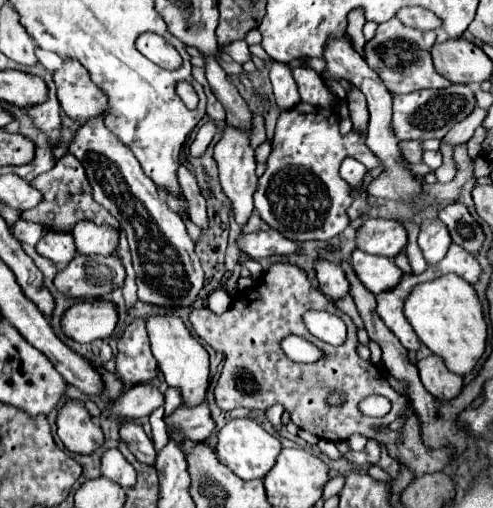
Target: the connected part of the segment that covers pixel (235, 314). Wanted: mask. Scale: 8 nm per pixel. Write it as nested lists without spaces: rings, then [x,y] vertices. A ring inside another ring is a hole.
[[[274,264],[260,278],[258,288],[254,288],[248,294],[240,294],[240,298],[234,302],[234,306],[228,312],[218,316],[208,308],[194,308],[190,312],[190,324],[198,334],[198,338],[208,342],[214,350],[224,352],[226,356],[222,376],[218,378],[214,390],[216,404],[220,406],[220,410],[234,410],[234,408],[266,410],[268,406],[278,402],[290,412],[290,420],[298,428],[308,430],[330,442],[348,440],[352,434],[358,432],[364,434],[366,438],[374,438],[380,444],[386,444],[390,456],[406,464],[416,476],[440,472],[448,464],[448,456],[452,450],[430,452],[422,446],[420,426],[412,410],[408,412],[408,422],[402,434],[388,428],[390,422],[394,422],[398,416],[406,412],[406,400],[390,388],[386,374],[382,374],[374,364],[360,360],[360,356],[356,354],[358,340],[356,340],[354,322],[344,312],[340,312],[330,298],[326,298],[320,290],[312,288],[304,270],[288,264]],[[302,308],[320,308],[340,316],[350,330],[348,340],[342,346],[330,346],[314,338],[304,324]],[[290,334],[298,334],[310,338],[310,342],[316,342],[316,346],[328,354],[328,360],[320,360],[316,364],[290,362],[280,348],[280,340]],[[336,388],[348,394],[346,404],[342,408],[330,408],[324,402],[328,392]],[[370,394],[386,396],[392,402],[392,410],[384,418],[368,418],[360,414],[358,402]],[[396,442],[400,442],[398,448]]]

